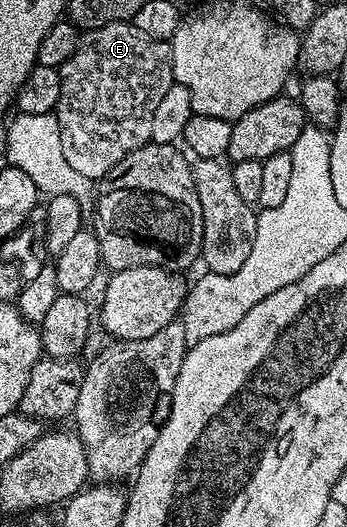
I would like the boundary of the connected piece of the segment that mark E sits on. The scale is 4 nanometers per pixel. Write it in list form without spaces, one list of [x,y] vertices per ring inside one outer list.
[[[130,21],[108,23],[104,27],[87,29],[79,36],[76,55],[59,65],[60,99],[56,116],[60,123],[60,143],[64,159],[80,175],[91,179],[106,176],[120,159],[147,144],[152,135],[152,115],[168,87],[175,84],[174,64],[170,58],[170,41],[153,41]]]

